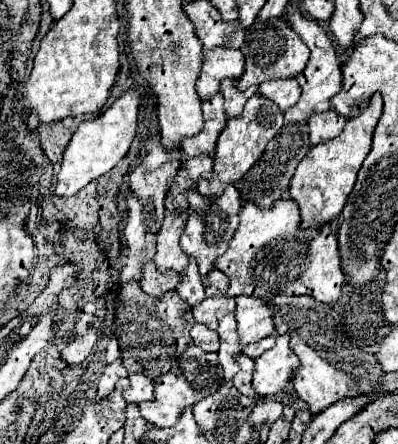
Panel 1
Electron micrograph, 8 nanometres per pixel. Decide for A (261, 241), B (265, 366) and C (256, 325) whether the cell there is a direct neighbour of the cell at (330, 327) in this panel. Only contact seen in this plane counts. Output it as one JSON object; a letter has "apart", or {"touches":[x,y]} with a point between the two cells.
{"A":{"touches":[302,294]},"B":{"touches":[293,352]},"C":{"touches":[273,316]}}

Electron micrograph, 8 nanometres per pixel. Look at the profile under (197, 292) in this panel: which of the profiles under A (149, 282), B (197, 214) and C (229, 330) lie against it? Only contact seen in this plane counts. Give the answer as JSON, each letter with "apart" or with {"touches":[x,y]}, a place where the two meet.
{"A":{"touches":[178,283]},"B":{"touches":[197,268]},"C":"apart"}

